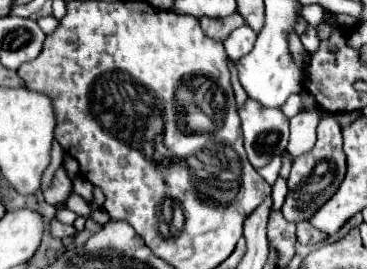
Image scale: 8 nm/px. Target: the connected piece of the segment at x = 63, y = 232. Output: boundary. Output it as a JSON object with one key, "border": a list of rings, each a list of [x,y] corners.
{"border":[[[52,221],[52,223],[50,223],[50,227],[52,227],[52,233],[54,233],[56,237],[60,237],[60,239],[76,235],[76,229],[74,229],[72,225],[62,225],[60,221]]]}

